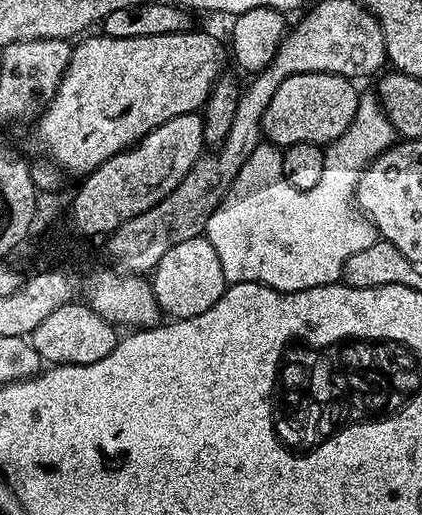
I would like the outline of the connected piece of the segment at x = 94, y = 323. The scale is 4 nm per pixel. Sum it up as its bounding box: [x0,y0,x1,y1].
[29,301,117,365]

